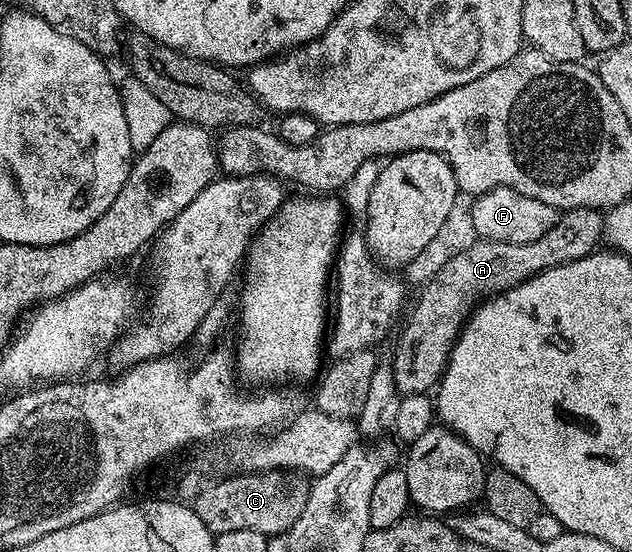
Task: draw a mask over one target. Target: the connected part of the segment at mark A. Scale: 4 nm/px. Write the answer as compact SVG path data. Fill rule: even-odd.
M578 207L562 212L553 229L548 229L532 243L498 243L476 238L475 243L469 244L464 251L445 260L439 272L424 285L411 311L411 320L404 325L395 343L395 356L389 359L400 396L430 392L443 378L447 358L473 305L499 295L545 269L553 269L591 254L600 246L604 235L604 212L593 207Z

